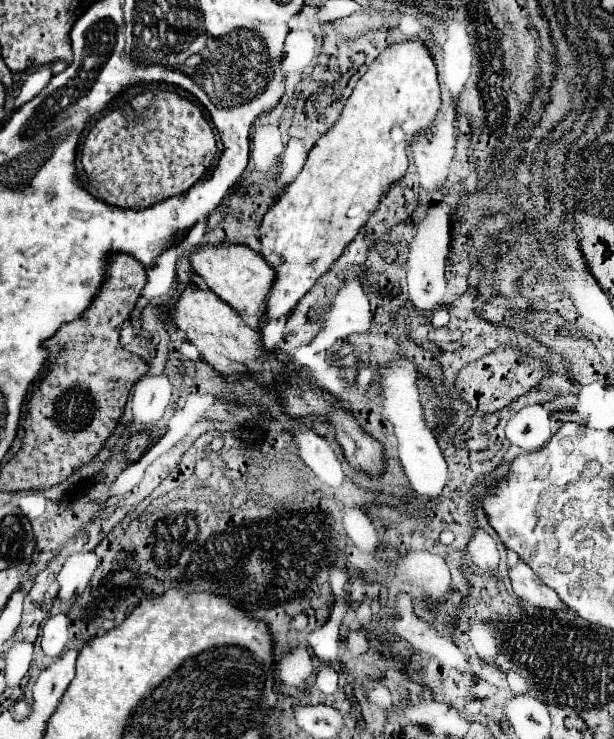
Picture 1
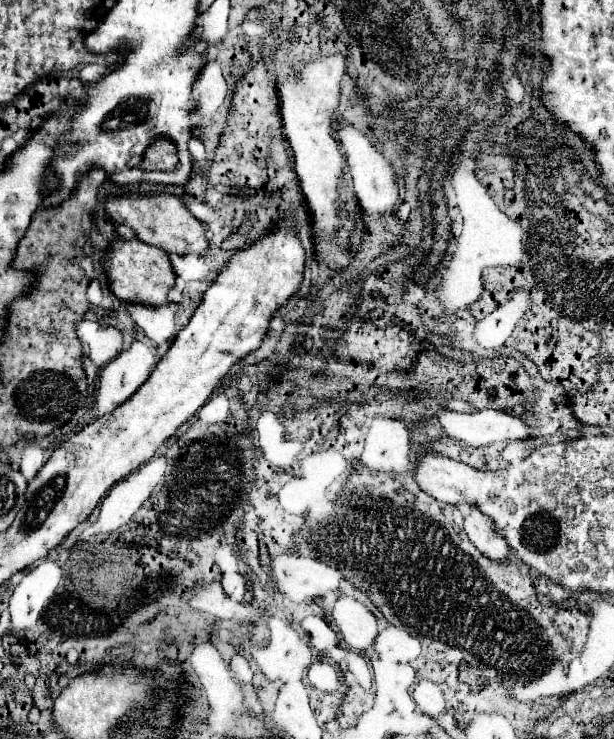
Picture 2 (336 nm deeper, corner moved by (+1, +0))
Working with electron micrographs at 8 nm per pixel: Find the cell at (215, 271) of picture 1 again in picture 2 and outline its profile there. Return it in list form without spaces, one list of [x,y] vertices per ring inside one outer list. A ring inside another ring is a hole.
[[[122,194],[106,196],[106,214],[120,224],[126,224],[134,234],[168,254],[204,254],[208,250],[208,240],[204,236],[204,226],[186,210],[180,198],[170,194]]]

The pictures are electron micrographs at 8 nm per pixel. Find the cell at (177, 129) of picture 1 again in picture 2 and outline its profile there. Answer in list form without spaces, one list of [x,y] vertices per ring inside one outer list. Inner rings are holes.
[[[160,138],[146,150],[146,170],[174,170],[176,166],[176,146],[170,140]]]

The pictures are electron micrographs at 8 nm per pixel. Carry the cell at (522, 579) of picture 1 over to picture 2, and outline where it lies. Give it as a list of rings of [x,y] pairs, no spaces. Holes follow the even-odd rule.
[[[468,506],[468,512],[464,514],[464,532],[468,534],[470,542],[490,560],[506,562],[508,558],[508,544],[506,540],[496,532],[496,526],[492,518],[480,512],[478,506]]]

